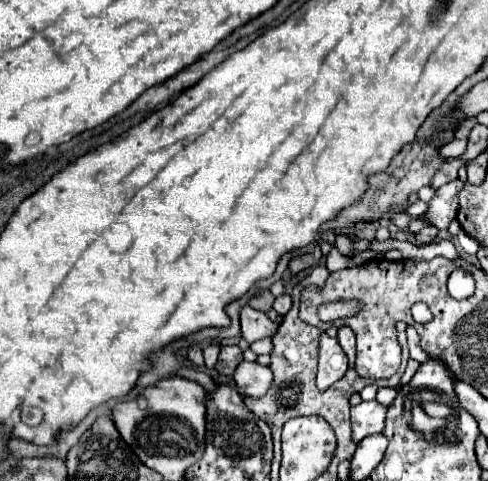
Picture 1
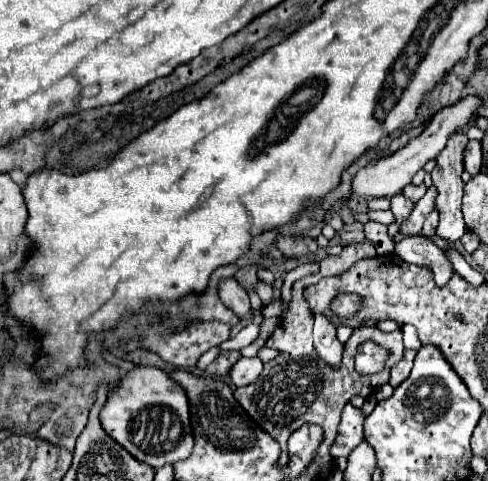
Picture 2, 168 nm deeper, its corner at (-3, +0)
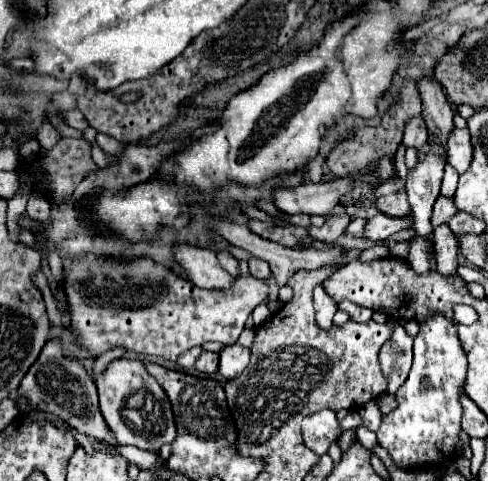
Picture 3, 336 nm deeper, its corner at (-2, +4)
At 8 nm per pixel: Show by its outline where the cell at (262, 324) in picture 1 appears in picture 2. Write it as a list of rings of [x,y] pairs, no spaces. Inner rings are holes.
[[[224,280],[224,282],[220,284],[220,298],[222,298],[222,302],[224,302],[228,308],[232,308],[232,312],[234,312],[236,316],[244,318],[244,316],[250,314],[252,320],[258,322],[258,316],[252,314],[254,310],[252,310],[252,306],[250,306],[248,294],[238,286],[236,280]]]

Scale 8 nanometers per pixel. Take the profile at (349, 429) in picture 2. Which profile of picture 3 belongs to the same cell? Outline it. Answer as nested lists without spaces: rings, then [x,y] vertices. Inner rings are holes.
[[[319,410],[309,414],[301,422],[301,436],[309,450],[315,454],[327,454],[331,442],[339,436],[339,420],[333,410]]]

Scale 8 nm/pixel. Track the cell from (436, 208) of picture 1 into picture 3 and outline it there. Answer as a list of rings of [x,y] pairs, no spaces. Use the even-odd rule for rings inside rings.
[[[377,214],[375,218],[367,220],[365,224],[365,238],[373,240],[373,242],[383,242],[387,240],[387,236],[397,234],[401,230],[407,230],[407,226],[413,224],[413,218],[383,218],[383,214]]]

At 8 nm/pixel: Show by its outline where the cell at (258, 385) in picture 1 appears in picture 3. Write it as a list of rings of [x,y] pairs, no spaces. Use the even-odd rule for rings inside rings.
[[[237,342],[223,346],[223,350],[219,352],[219,374],[227,380],[237,378],[237,374],[241,374],[241,370],[245,370],[245,366],[249,364],[249,358],[249,348],[243,348]]]

